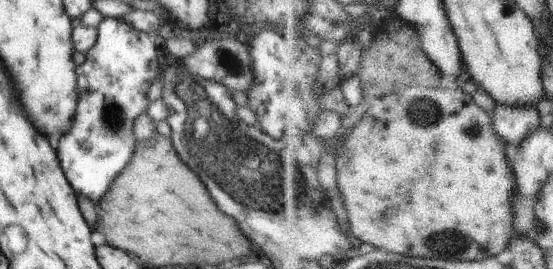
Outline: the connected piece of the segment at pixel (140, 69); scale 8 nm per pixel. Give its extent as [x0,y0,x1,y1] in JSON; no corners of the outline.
[58,18,162,206]

